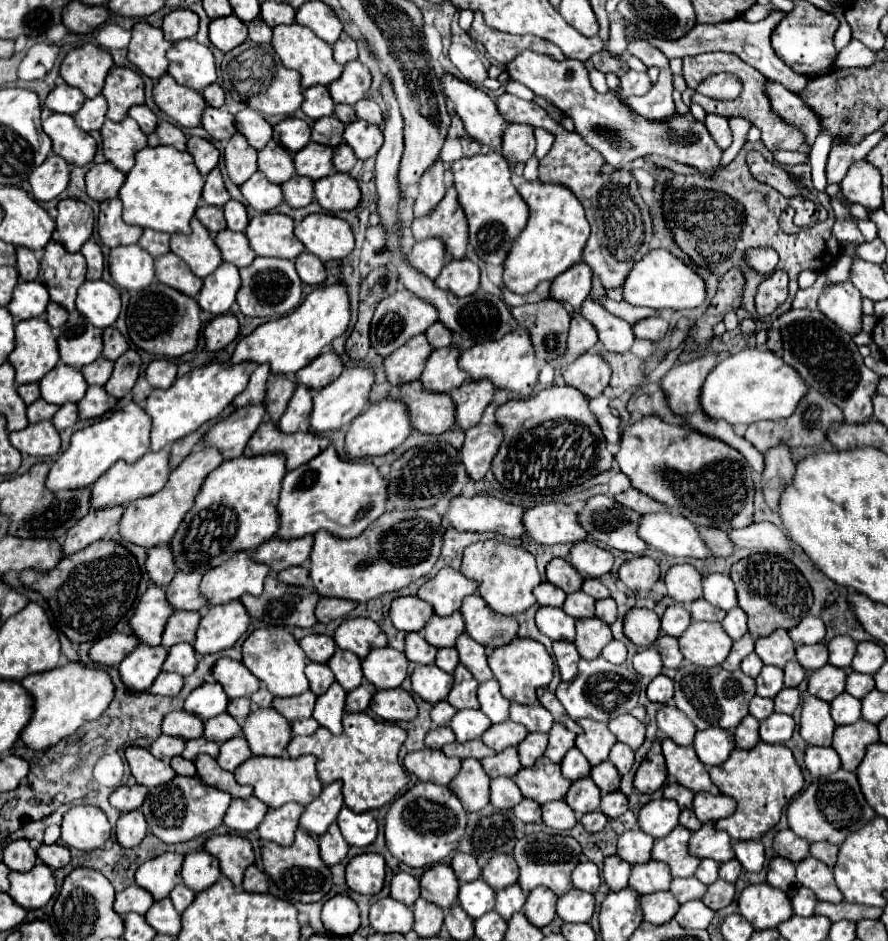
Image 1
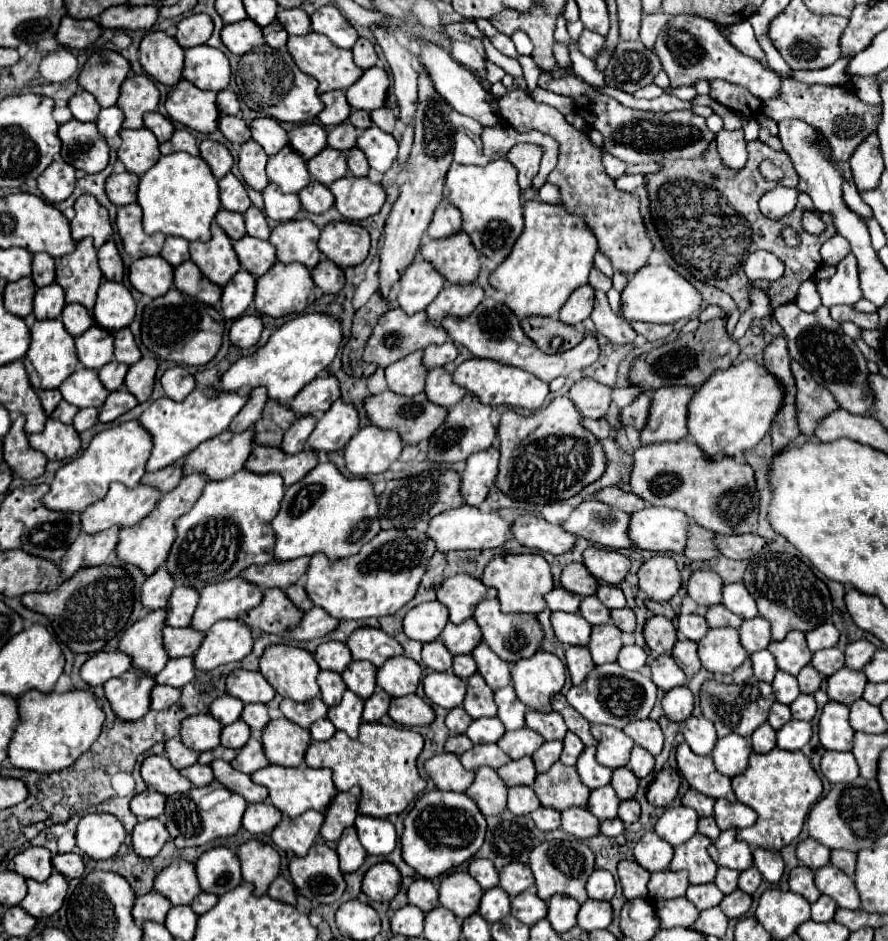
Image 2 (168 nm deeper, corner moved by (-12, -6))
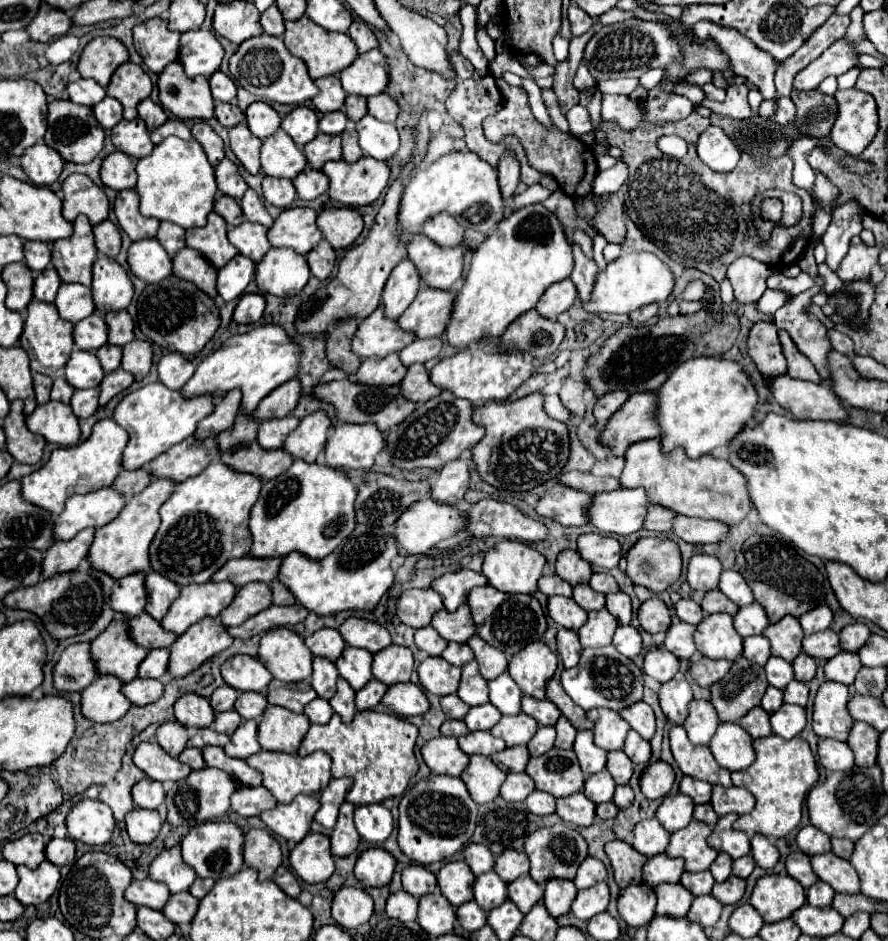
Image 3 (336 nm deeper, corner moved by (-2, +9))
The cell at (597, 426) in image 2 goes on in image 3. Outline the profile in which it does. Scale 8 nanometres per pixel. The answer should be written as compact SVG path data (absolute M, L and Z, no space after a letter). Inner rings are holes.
M545 394L545 404L543 404L543 406L545 406L545 412L547 412L551 418L561 420L561 422L571 420L569 412L563 408L563 404L561 404L561 400L559 400L557 394Z

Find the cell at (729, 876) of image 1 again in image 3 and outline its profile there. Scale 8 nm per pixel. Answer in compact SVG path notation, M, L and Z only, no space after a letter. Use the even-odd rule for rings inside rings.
M747 854L743 858L737 858L733 862L733 874L739 876L739 878L743 878L743 880L753 872L753 868L755 868L755 860L751 858L751 854Z

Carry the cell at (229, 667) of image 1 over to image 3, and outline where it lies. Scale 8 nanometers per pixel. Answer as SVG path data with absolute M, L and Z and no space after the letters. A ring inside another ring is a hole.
M231 656L221 666L221 674L229 686L241 692L263 692L273 678L271 672L253 656Z

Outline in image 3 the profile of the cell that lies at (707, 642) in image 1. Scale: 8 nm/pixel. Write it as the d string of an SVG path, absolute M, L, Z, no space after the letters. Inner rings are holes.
M711 614L695 630L695 644L711 660L735 660L743 654L743 638L733 628L729 614Z

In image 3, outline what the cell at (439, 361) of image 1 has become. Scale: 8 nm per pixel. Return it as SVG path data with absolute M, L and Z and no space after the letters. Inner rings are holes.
M423 364L409 366L409 370L407 370L405 378L399 382L399 386L401 386L401 394L407 400L413 400L415 404L427 402L441 392L441 388L437 388L435 384L429 382L429 374Z

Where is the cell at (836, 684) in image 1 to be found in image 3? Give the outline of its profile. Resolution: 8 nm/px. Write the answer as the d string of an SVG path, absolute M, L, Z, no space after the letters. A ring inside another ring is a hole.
M839 652L837 656L833 656L825 664L825 678L851 686L855 676L857 676L857 672L861 670L861 666L863 664L861 664L857 654L853 654L853 652Z

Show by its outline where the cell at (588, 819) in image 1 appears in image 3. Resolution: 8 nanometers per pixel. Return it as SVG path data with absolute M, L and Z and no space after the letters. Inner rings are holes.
M607 802L607 804L599 804L599 806L597 806L597 816L603 818L603 820L615 818L617 812L619 812L619 808L615 806L615 802Z

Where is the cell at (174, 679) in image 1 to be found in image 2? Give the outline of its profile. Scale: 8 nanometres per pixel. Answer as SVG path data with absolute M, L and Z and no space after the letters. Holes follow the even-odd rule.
M157 685L151 691L151 709L167 709L173 703L179 701L179 689L175 687L167 687L167 685Z

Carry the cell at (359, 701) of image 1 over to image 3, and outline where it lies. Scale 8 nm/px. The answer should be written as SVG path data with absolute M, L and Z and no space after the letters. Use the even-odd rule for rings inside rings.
M369 680L355 696L355 702L357 702L357 710L369 710L373 706L377 706L383 698L383 694L387 692L387 686L379 680Z

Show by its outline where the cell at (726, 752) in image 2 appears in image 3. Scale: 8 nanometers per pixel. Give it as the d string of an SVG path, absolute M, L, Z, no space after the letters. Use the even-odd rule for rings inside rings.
M721 724L709 744L715 760L735 772L735 770L745 770L749 764L755 760L753 752L753 738L739 726L739 724Z

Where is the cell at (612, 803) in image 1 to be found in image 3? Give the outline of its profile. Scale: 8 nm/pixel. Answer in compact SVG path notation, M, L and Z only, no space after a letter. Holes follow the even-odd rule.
M627 784L627 786L617 786L617 790L615 790L615 798L613 798L613 802L619 806L619 808L629 808L631 804L633 804L633 790L631 790L631 786Z

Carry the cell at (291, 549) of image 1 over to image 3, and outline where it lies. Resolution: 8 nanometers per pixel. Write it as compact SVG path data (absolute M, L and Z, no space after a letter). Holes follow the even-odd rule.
M243 556L243 558L235 558L235 560L225 562L211 576L211 582L229 580L237 588L241 588L241 586L245 586L249 582L265 582L265 584L269 584L271 580L277 578L279 566L281 566L281 558L257 560L257 558L251 558L251 556Z

